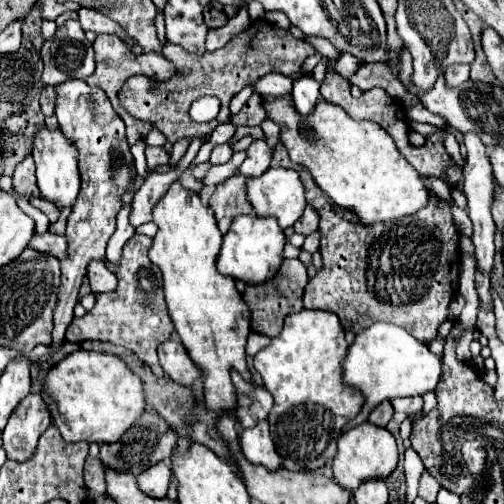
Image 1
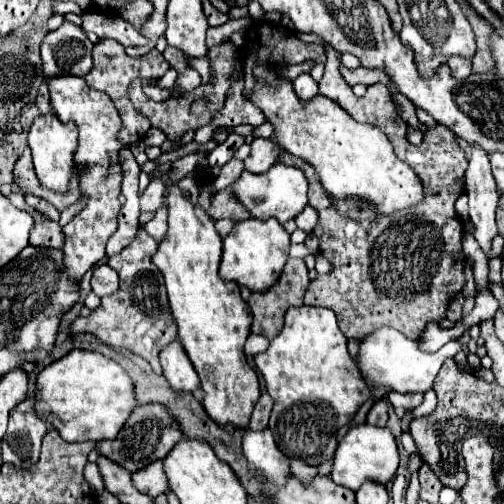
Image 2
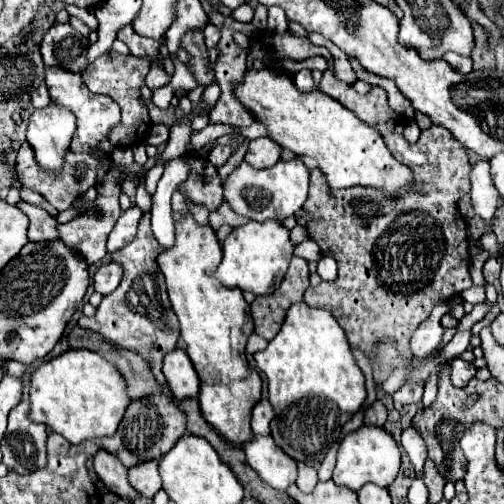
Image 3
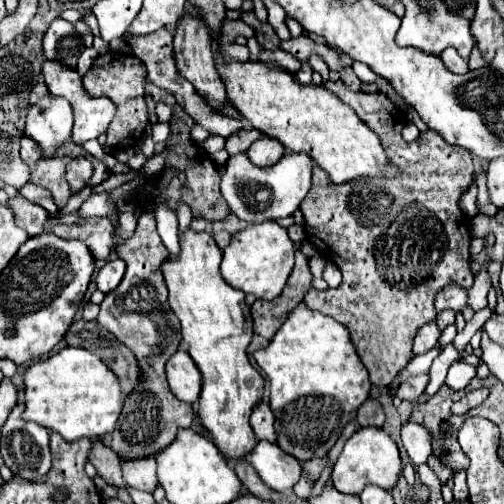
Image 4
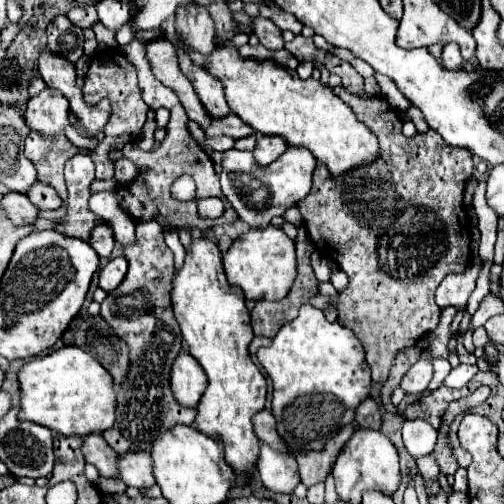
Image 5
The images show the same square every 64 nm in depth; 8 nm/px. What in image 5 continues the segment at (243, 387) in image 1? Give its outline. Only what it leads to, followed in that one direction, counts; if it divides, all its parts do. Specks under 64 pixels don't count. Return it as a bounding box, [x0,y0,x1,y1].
[252,408,288,452]

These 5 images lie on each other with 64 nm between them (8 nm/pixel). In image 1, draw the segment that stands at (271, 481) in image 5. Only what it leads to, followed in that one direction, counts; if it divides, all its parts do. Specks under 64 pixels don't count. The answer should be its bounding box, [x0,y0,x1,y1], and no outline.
[240,420,282,470]

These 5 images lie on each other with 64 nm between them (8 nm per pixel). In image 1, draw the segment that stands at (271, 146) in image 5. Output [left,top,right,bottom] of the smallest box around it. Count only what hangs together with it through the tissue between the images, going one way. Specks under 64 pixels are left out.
[238,140,272,178]

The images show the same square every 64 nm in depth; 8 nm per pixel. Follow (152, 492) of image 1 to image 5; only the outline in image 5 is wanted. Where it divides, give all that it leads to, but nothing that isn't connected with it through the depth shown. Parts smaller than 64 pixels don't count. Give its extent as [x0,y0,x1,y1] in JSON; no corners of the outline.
[118,452,156,488]

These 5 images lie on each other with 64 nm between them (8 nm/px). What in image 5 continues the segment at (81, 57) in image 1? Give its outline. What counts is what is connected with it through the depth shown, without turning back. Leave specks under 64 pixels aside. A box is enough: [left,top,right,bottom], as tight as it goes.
[46,16,84,64]

